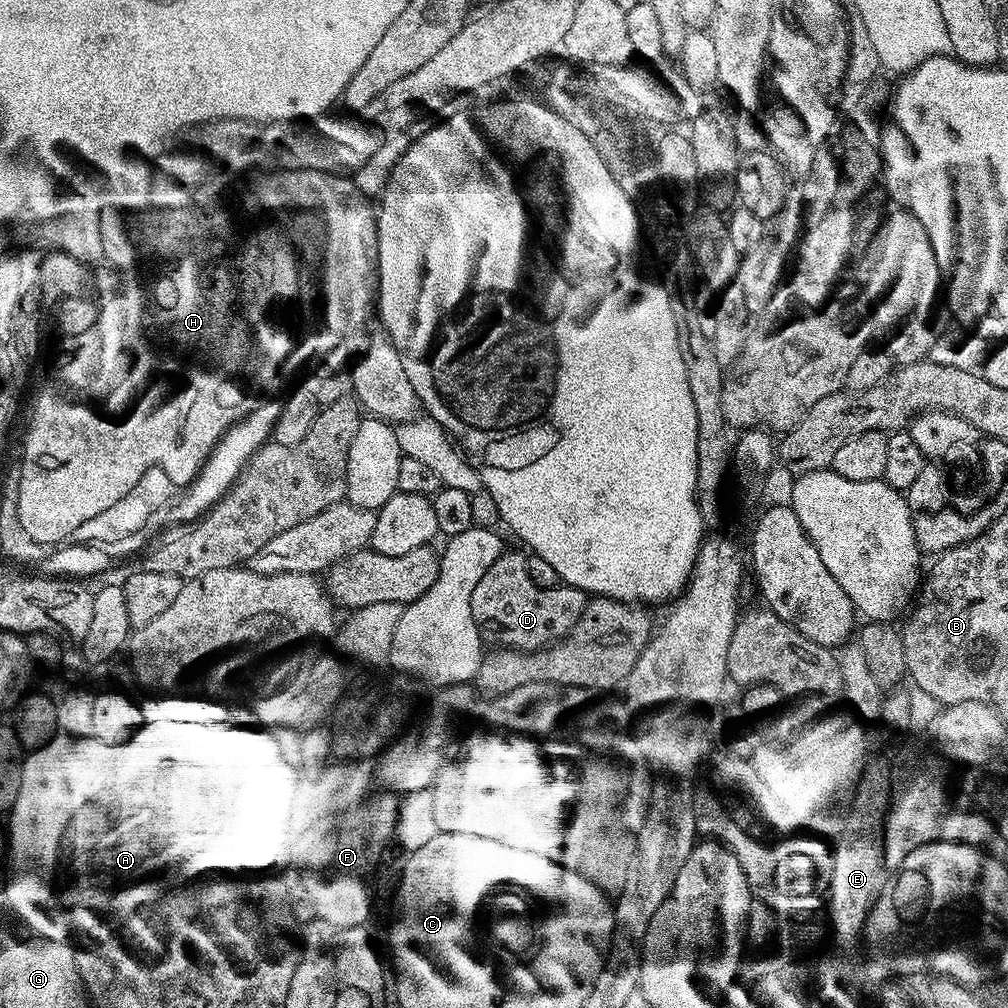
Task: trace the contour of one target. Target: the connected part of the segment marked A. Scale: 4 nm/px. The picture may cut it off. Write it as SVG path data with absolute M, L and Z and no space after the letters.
M152 718L141 724L139 730L124 744L98 742L90 736L65 736L57 734L51 740L47 740L42 747L31 749L23 757L20 765L20 785L16 791L16 800L11 806L10 815L7 817L7 819L9 818L8 840L12 843L12 873L8 876L6 897L7 907L10 909L11 914L13 912L32 931L29 933L35 934L41 940L53 940L63 944L77 942L76 940L84 940L80 942L104 942L111 937L108 935L112 932L112 923L115 920L124 920L131 912L138 911L137 913L139 913L145 906L150 906L169 890L175 889L185 882L195 881L205 874L272 874L277 870L289 867L293 863L292 851L295 850L296 843L300 840L300 835L306 832L306 782L303 781L300 738L301 733L295 732L293 728L283 726L269 726L266 728L203 728L202 726L193 726L190 722L170 722L169 720Z

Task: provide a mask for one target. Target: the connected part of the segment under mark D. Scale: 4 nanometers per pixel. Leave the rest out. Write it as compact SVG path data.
M505 550L498 562L482 574L478 586L474 586L470 606L474 610L474 622L489 641L496 640L492 642L505 648L537 652L561 640L576 625L589 597L580 588L538 586L538 582L530 578L528 556L520 552Z

